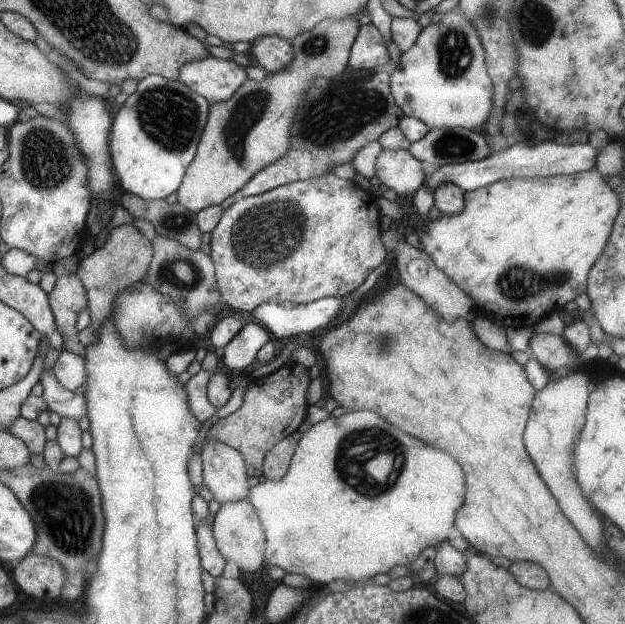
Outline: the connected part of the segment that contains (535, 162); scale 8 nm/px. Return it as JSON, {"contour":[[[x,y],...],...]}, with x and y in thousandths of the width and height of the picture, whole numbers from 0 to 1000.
{"contour":[[[885,223],[864,228],[862,232],[846,232],[846,229],[827,229],[814,234],[802,244],[787,244],[779,252],[733,263],[718,263],[691,271],[686,279],[686,290],[680,290],[680,300],[696,306],[709,293],[725,293],[734,296],[742,306],[758,304],[774,296],[819,284],[878,284],[894,279],[918,279],[938,276],[954,268],[958,248],[958,237],[946,236],[941,231],[907,231],[894,232]]]}

